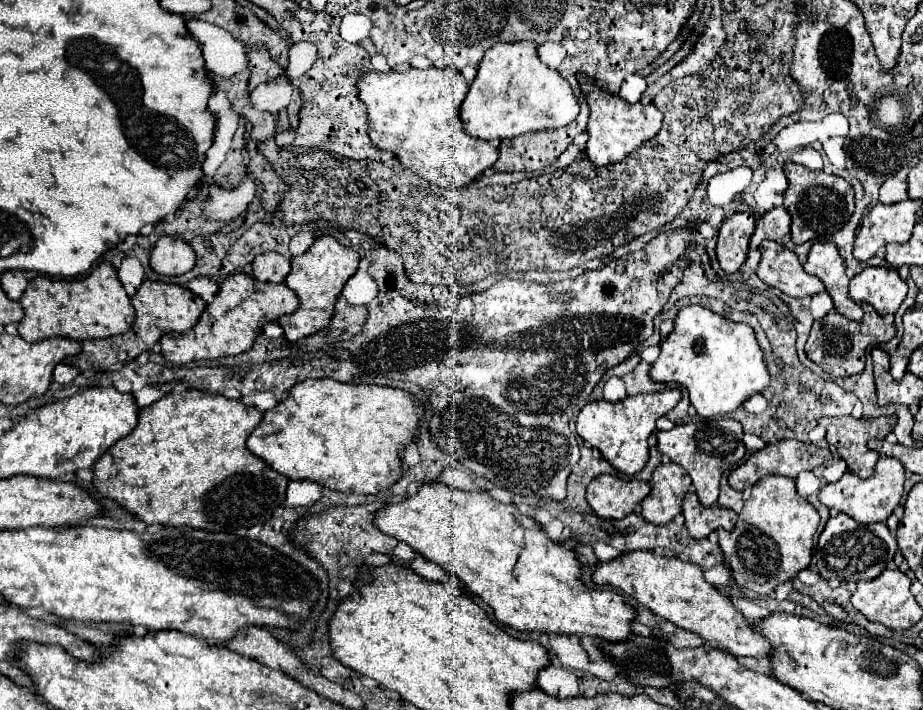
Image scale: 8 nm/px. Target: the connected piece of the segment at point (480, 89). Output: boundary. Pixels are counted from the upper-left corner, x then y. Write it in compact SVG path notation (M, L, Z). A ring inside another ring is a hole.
M534 42L494 44L478 68L464 66L458 72L468 82L468 94L462 102L462 124L464 132L472 138L490 142L528 132L556 130L568 126L580 112L570 84L556 70L540 62Z

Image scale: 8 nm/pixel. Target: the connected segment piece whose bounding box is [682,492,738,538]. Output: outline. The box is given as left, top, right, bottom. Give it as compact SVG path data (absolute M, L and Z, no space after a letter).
M688 492L682 504L682 514L686 518L686 528L692 538L706 538L710 532L724 528L732 530L736 524L736 512L730 508L708 506L704 508L694 492Z

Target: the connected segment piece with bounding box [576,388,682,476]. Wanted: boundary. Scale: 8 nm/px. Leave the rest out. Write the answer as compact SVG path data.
M680 388L654 392L654 394L636 394L628 396L620 402L606 402L606 400L594 400L588 402L576 420L576 432L580 438L590 442L594 448L602 452L602 456L622 474L636 474L640 472L648 462L648 436L656 428L656 420L664 414L668 414L682 398Z

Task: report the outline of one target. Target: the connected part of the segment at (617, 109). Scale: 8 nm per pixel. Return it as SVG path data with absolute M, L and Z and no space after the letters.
M580 78L582 94L586 96L586 102L590 106L590 120L586 126L588 132L588 144L586 144L586 156L594 166L608 166L614 162L622 162L630 152L640 148L644 142L652 140L660 128L662 128L662 112L654 104L628 104L620 100L618 96L600 90L592 80Z

